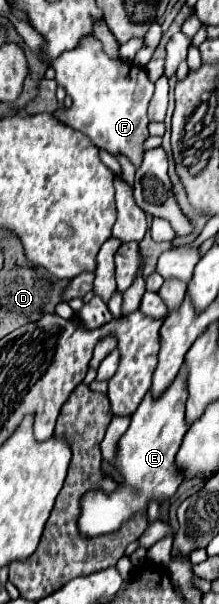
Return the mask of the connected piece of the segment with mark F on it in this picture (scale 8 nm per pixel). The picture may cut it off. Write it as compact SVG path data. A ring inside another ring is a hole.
M87 35L77 47L63 51L59 57L51 59L49 65L55 69L55 81L73 97L73 105L57 113L59 121L85 133L97 147L111 151L113 155L125 153L135 165L143 157L143 141L147 133L147 105L153 95L153 83L147 79L139 65L129 61L115 61L107 57L101 43Z

